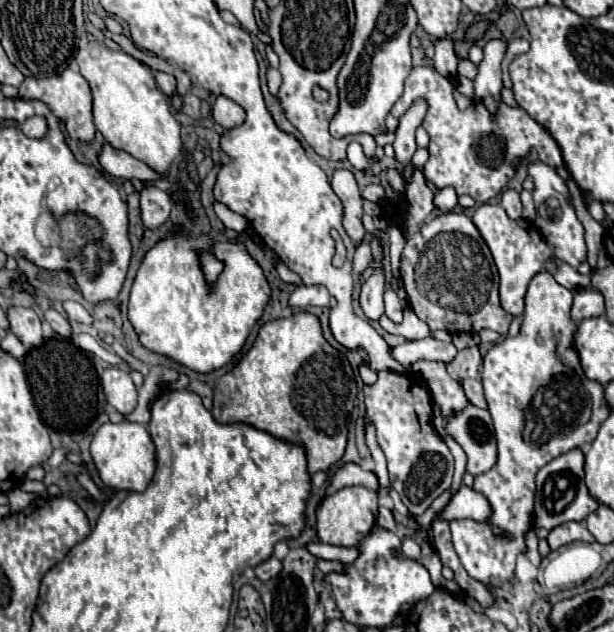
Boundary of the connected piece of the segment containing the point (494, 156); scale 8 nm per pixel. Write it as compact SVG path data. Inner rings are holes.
M414 68L410 72L410 76L404 82L404 94L392 106L390 114L400 118L408 110L408 106L412 104L414 98L426 98L430 104L426 118L422 122L422 126L430 134L430 146L428 146L430 158L428 158L428 164L424 166L424 176L430 182L434 182L438 188L454 186L458 194L470 194L476 200L476 204L486 204L490 198L494 198L496 194L500 194L506 188L506 184L516 174L518 162L522 158L526 158L532 150L538 150L538 160L552 166L552 168L564 164L556 140L538 122L534 122L522 108L512 108L502 102L502 104L498 104L498 110L494 114L490 114L482 102L472 102L466 110L458 110L454 96L448 94L448 78L440 76L434 68Z

